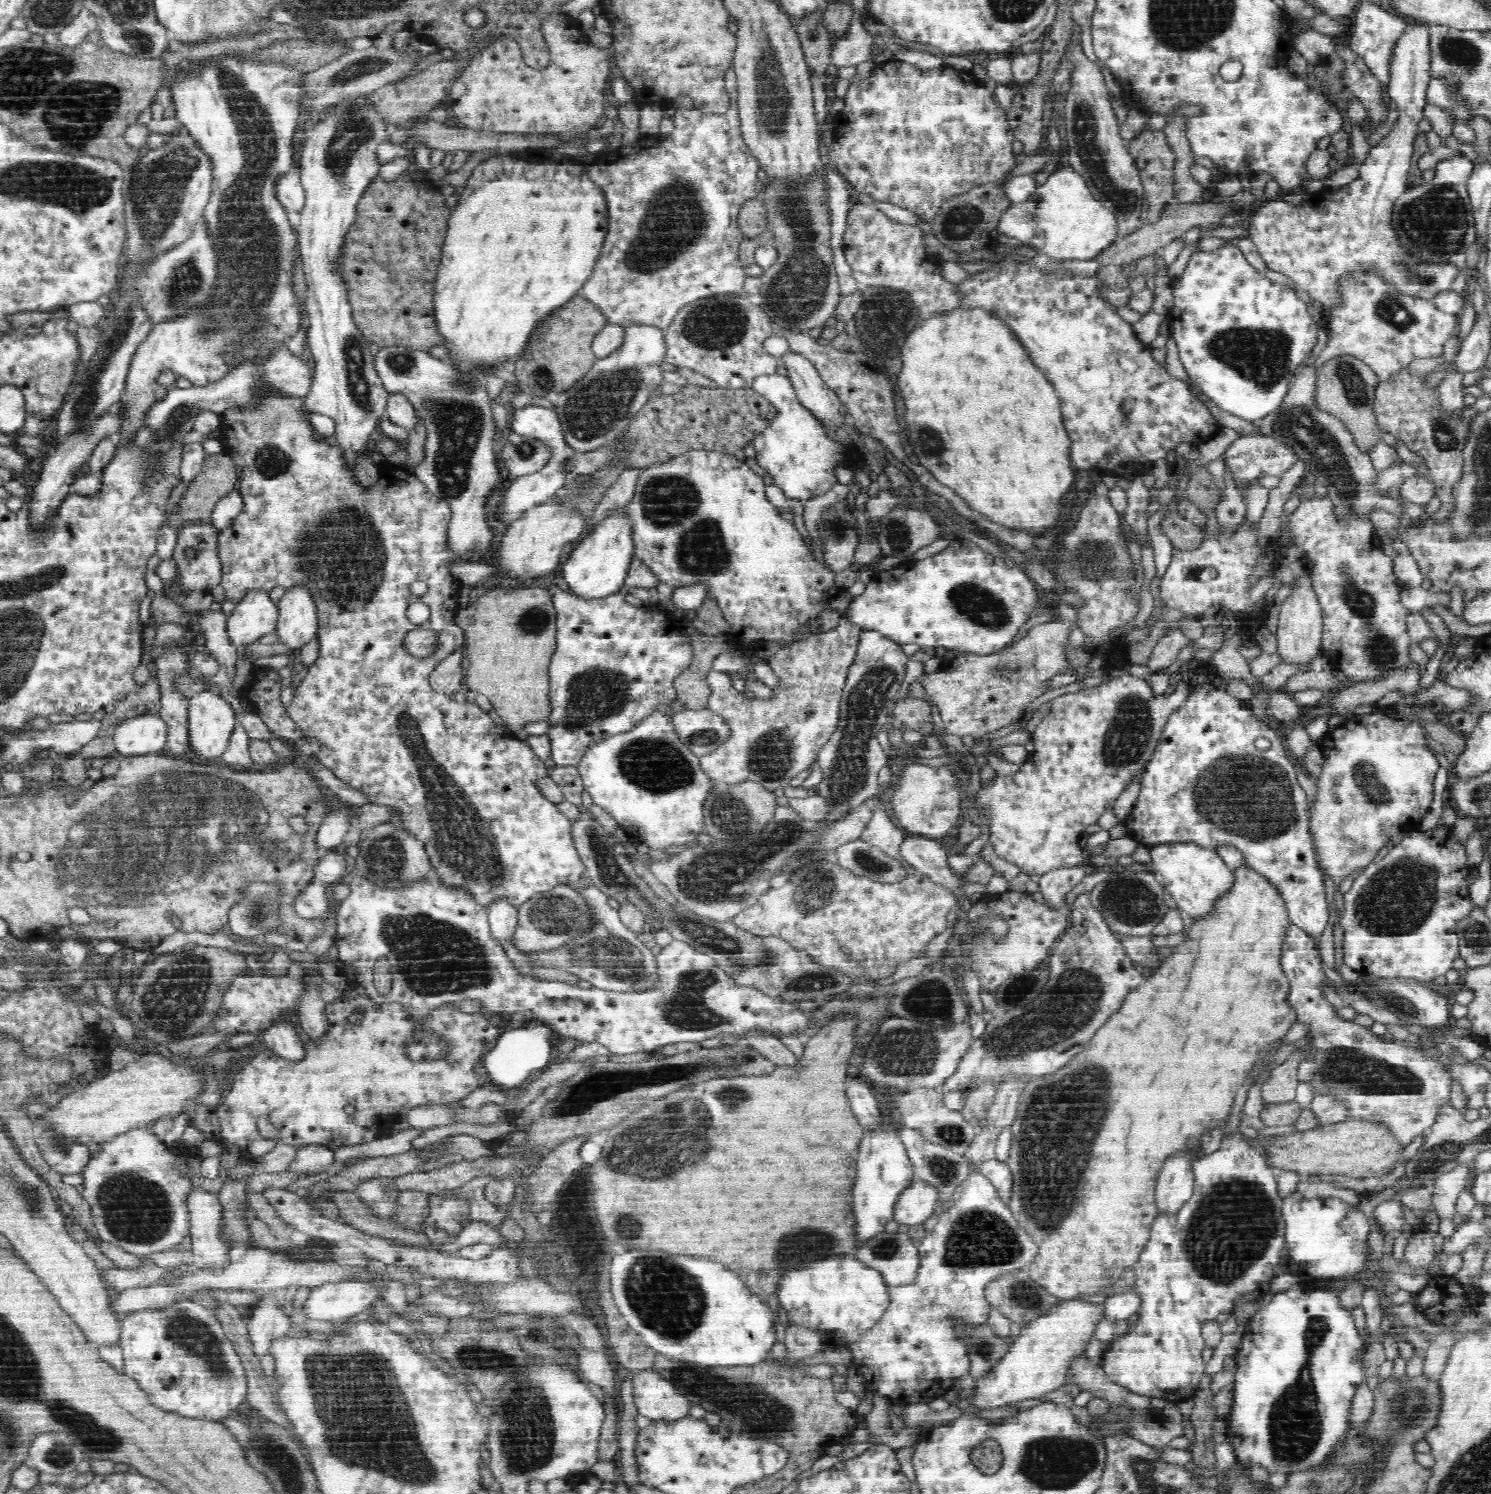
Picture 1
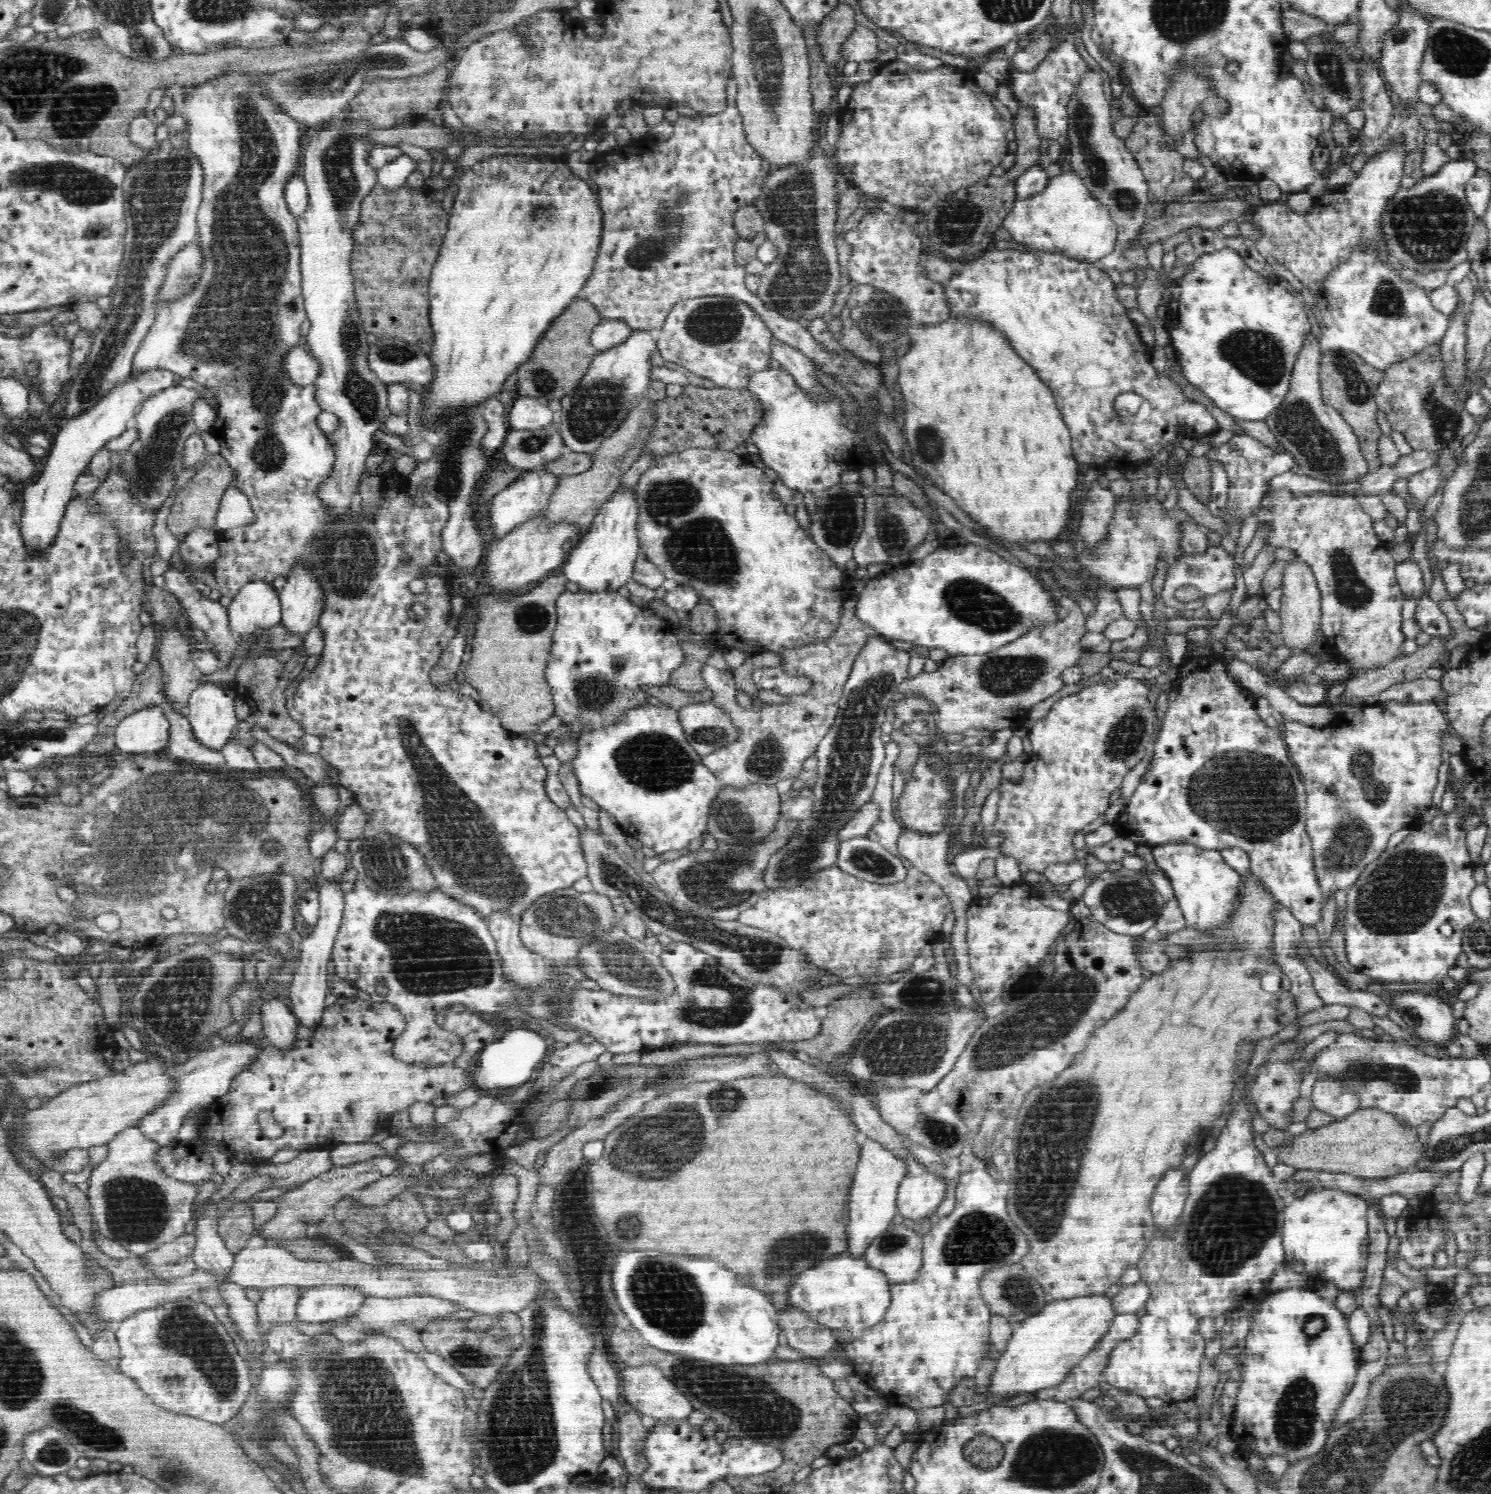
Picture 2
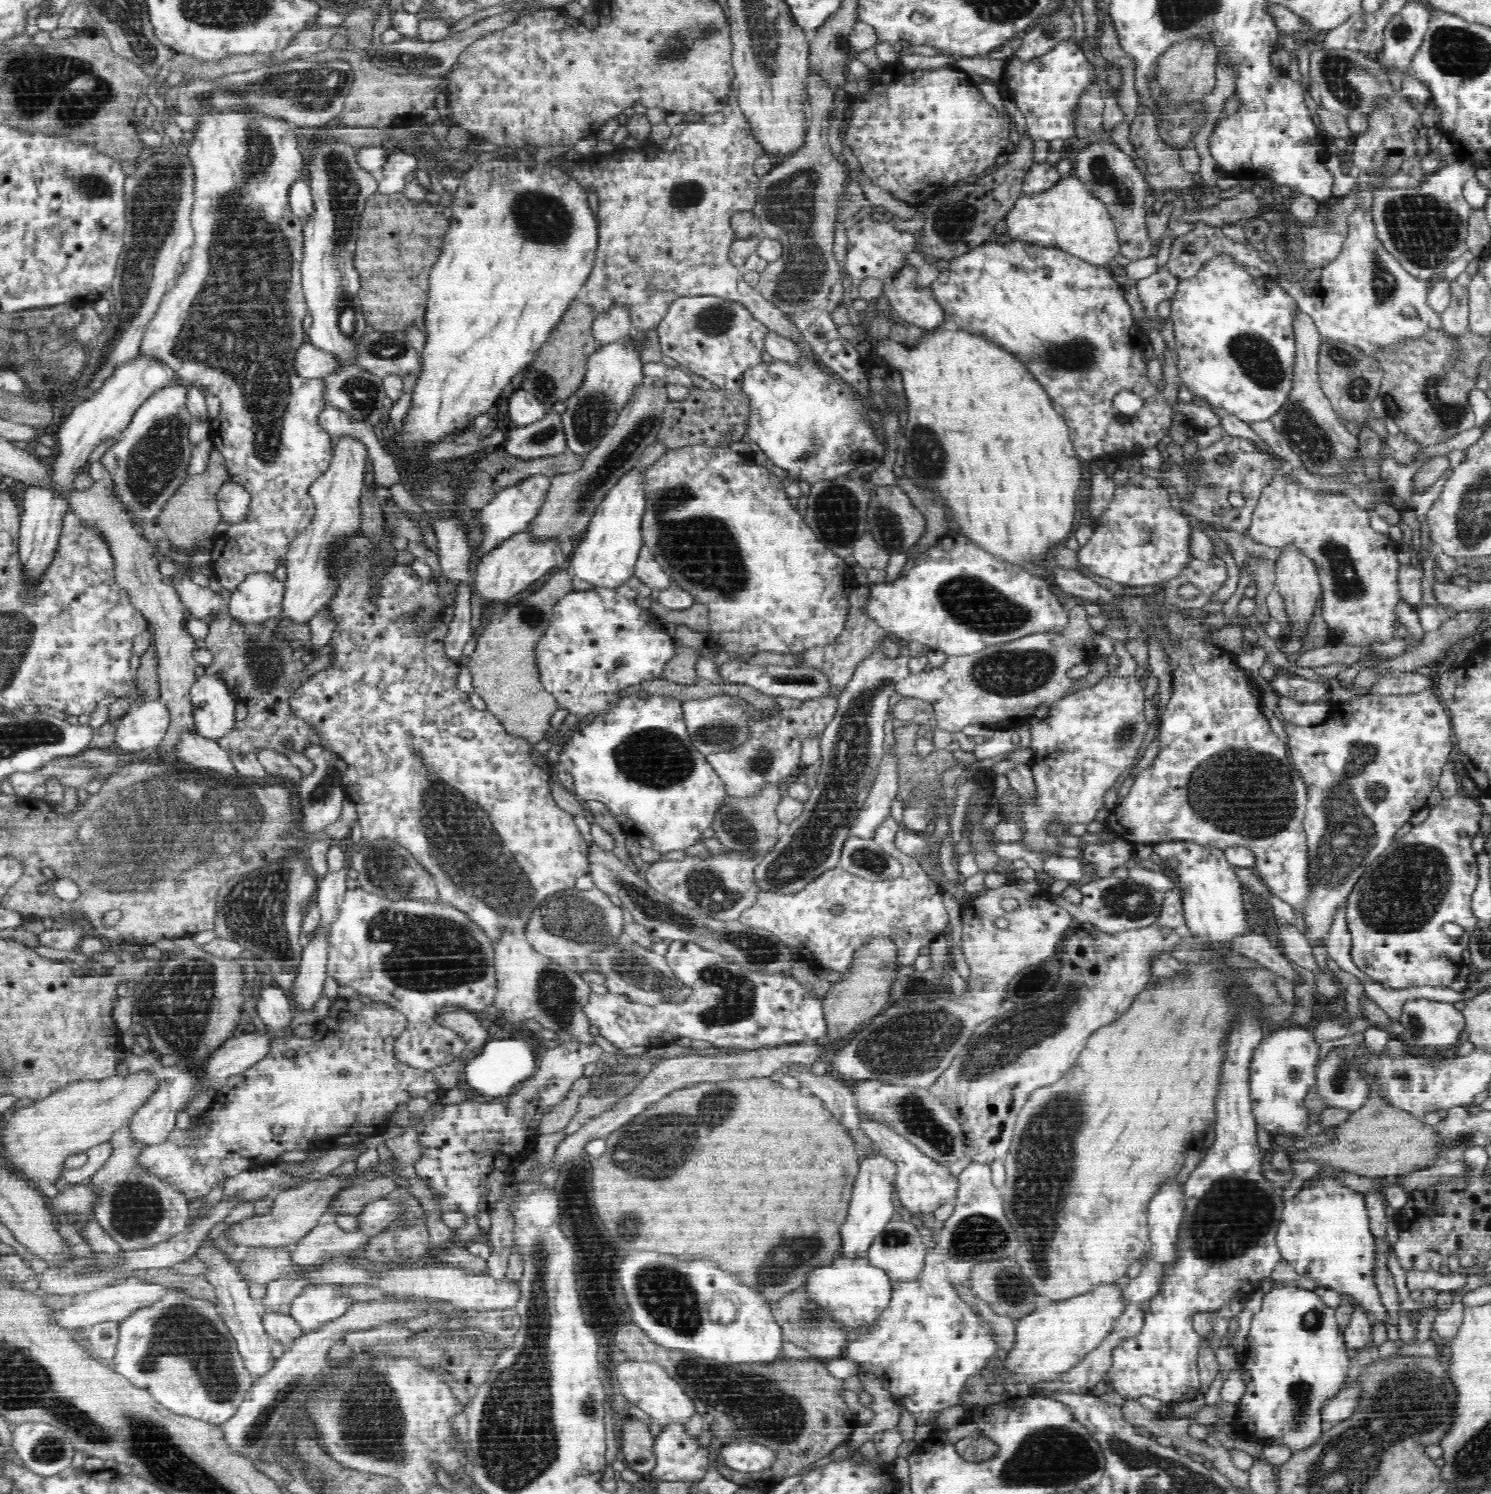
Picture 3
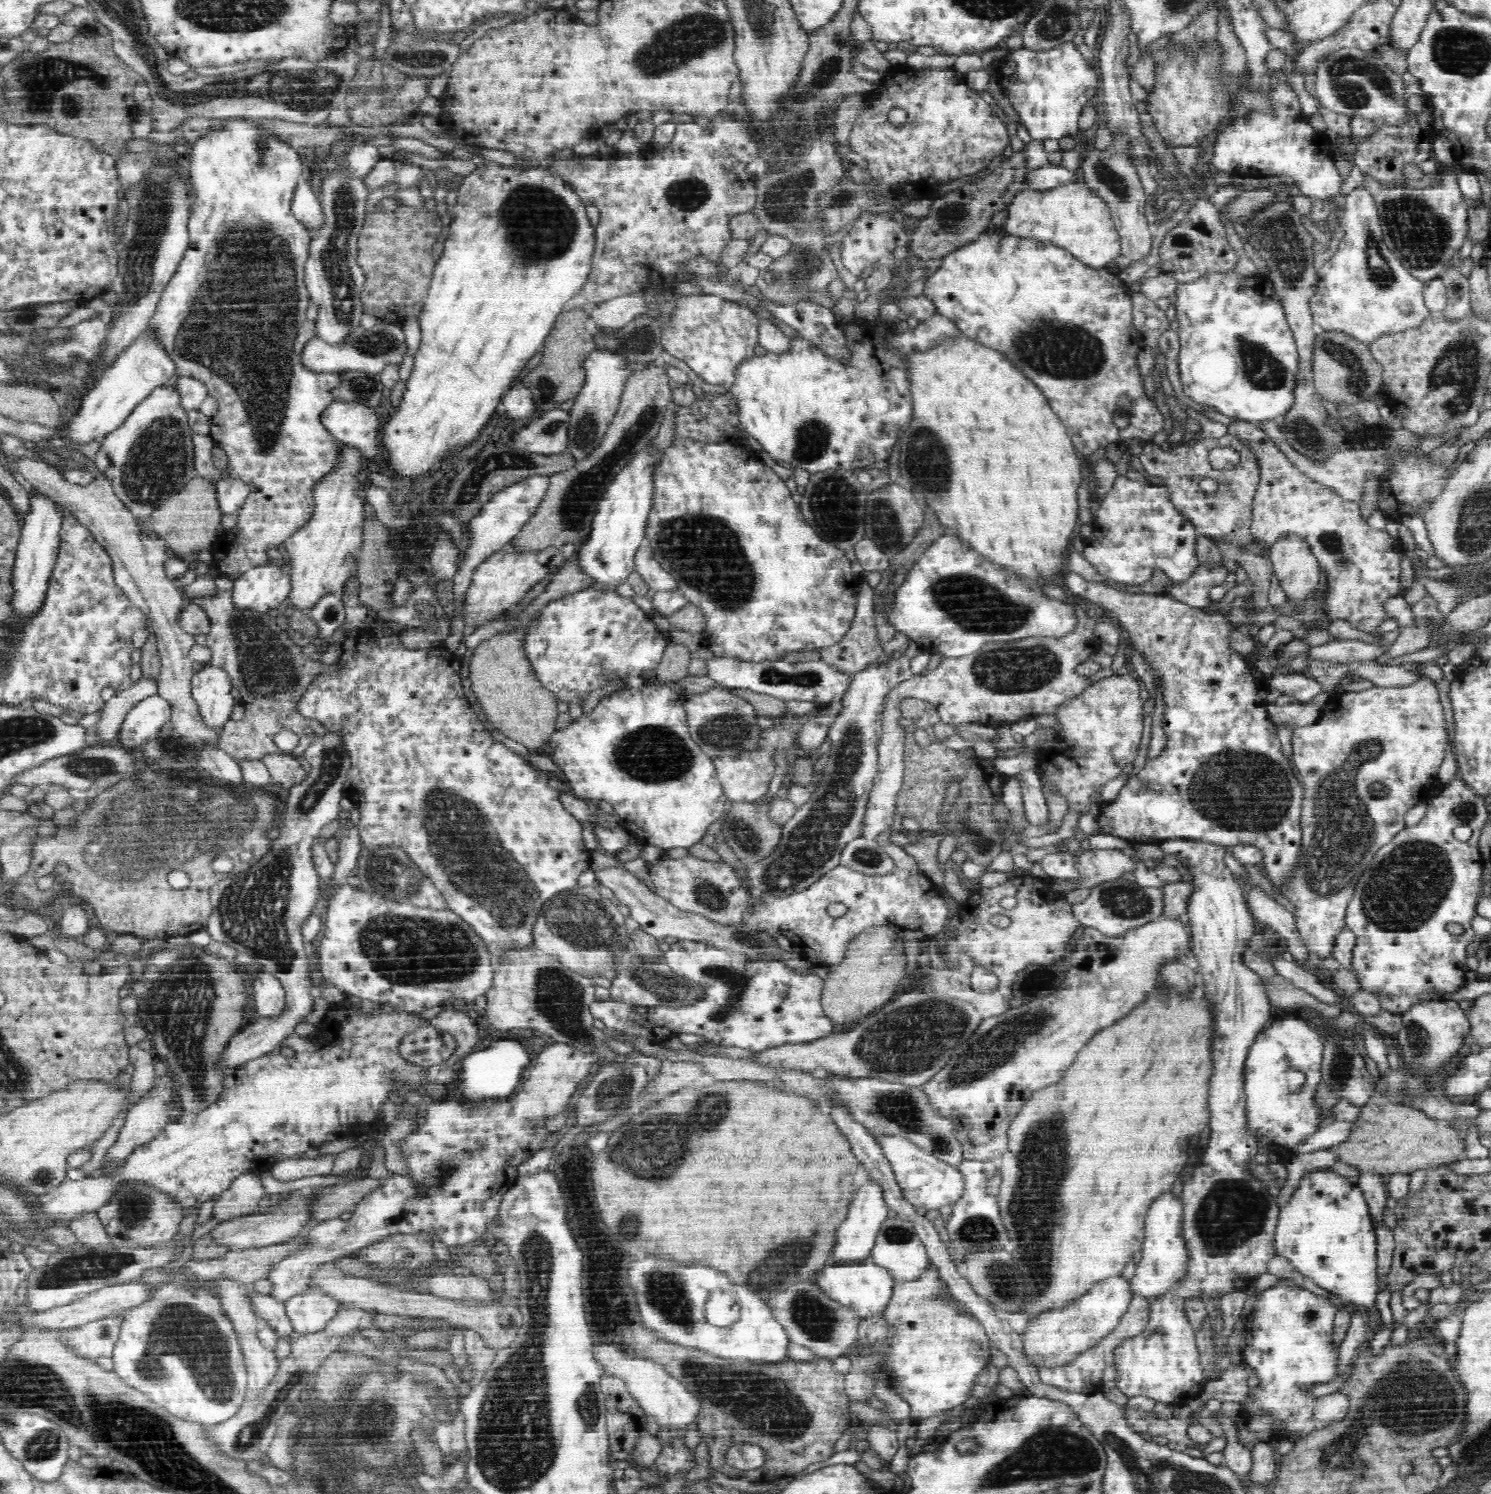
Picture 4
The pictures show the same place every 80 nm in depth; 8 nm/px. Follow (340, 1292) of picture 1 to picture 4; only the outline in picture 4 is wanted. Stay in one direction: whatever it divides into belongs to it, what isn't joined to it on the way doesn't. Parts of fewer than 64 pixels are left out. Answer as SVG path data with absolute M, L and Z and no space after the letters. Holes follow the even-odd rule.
M309 1288L285 1303L289 1322L295 1334L314 1334L324 1330L342 1306L320 1288Z

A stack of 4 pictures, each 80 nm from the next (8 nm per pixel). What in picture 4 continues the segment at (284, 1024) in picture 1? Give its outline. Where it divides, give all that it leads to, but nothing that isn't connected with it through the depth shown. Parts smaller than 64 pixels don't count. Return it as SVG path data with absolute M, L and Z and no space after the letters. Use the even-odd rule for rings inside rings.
M262 969L253 982L253 1000L256 1017L280 1016L285 1006L285 988L273 974Z

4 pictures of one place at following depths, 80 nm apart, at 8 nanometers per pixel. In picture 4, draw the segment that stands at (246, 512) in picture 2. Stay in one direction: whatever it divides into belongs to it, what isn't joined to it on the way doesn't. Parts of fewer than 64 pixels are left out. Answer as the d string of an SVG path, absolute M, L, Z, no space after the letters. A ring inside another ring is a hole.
M234 477L220 479L216 484L217 503L228 521L232 521L238 514L244 500L248 498L249 486Z

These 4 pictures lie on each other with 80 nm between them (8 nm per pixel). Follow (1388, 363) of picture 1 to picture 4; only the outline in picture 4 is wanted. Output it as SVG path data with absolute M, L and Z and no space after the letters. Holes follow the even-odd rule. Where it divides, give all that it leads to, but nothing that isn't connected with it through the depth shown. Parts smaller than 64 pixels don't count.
M1363 185L1346 195L1340 228L1345 234L1338 244L1336 253L1317 270L1319 280L1308 303L1312 311L1313 322L1320 326L1320 332L1346 333L1360 343L1370 346L1390 333L1420 328L1426 320L1425 317L1431 312L1425 305L1422 294L1425 283L1413 277L1386 246L1374 199Z

